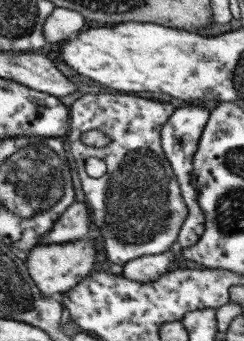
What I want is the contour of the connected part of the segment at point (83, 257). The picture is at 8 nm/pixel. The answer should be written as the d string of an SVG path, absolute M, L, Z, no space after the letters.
M88 237L74 240L74 242L64 242L64 244L36 245L27 253L26 266L28 272L38 286L38 290L46 298L60 296L60 294L72 290L76 284L89 276L96 262L94 243Z

